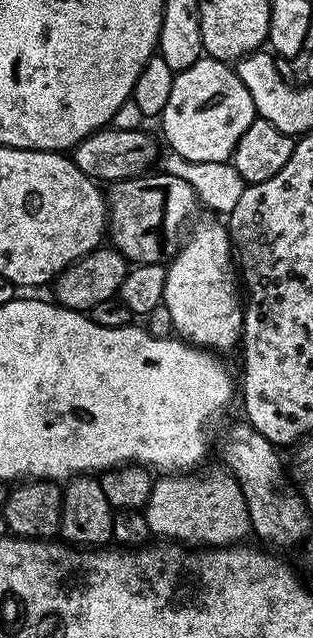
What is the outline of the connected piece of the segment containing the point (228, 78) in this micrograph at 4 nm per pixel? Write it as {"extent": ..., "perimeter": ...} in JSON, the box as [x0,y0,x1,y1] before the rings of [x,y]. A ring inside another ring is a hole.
{"extent":[158,56,258,162],"perimeter":[[[202,56],[197,62],[190,64],[190,68],[175,71],[175,76],[174,88],[170,88],[166,108],[158,119],[158,125],[164,129],[164,138],[168,141],[167,149],[191,162],[229,161],[238,140],[242,140],[242,132],[246,132],[246,128],[250,128],[250,124],[254,124],[258,116],[254,100],[250,100],[250,92],[246,92],[246,84],[242,84],[229,63],[207,56]]]}

